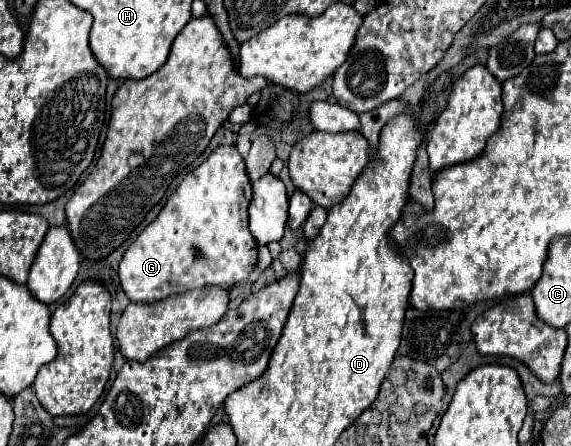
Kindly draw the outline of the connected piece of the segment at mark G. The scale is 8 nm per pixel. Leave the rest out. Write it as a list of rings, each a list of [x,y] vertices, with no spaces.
[[[219,146],[209,158],[183,178],[177,190],[167,200],[159,216],[139,234],[129,246],[121,264],[121,288],[131,302],[161,302],[173,294],[185,294],[195,288],[231,288],[245,280],[257,264],[257,242],[247,224],[247,208],[251,202],[251,180],[245,172],[245,162],[235,146]]]

